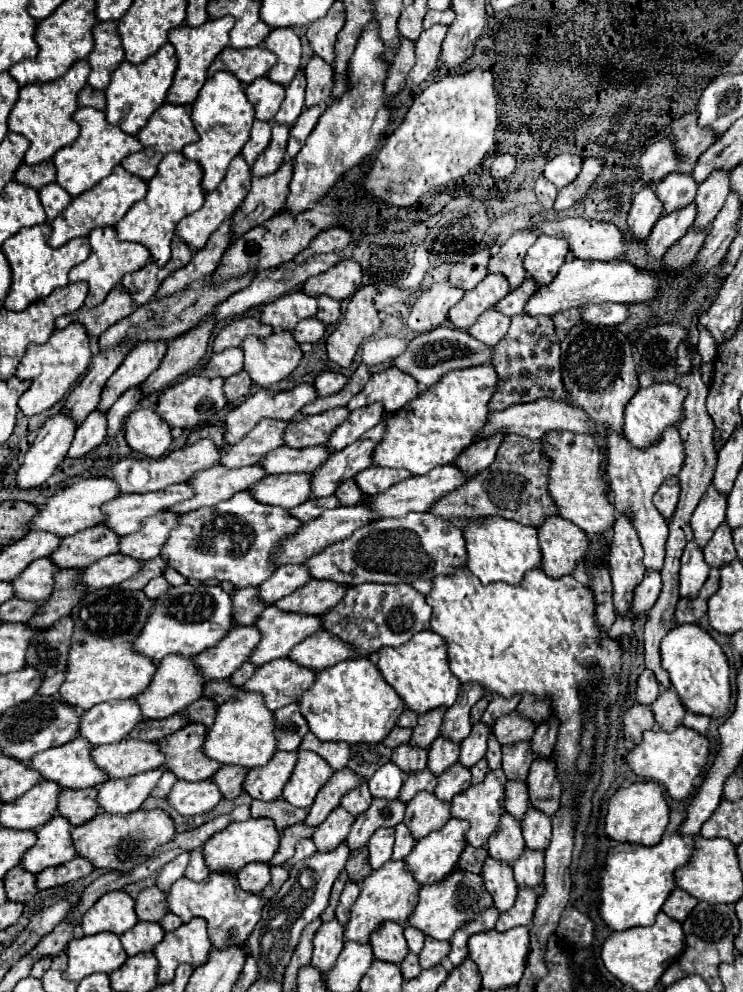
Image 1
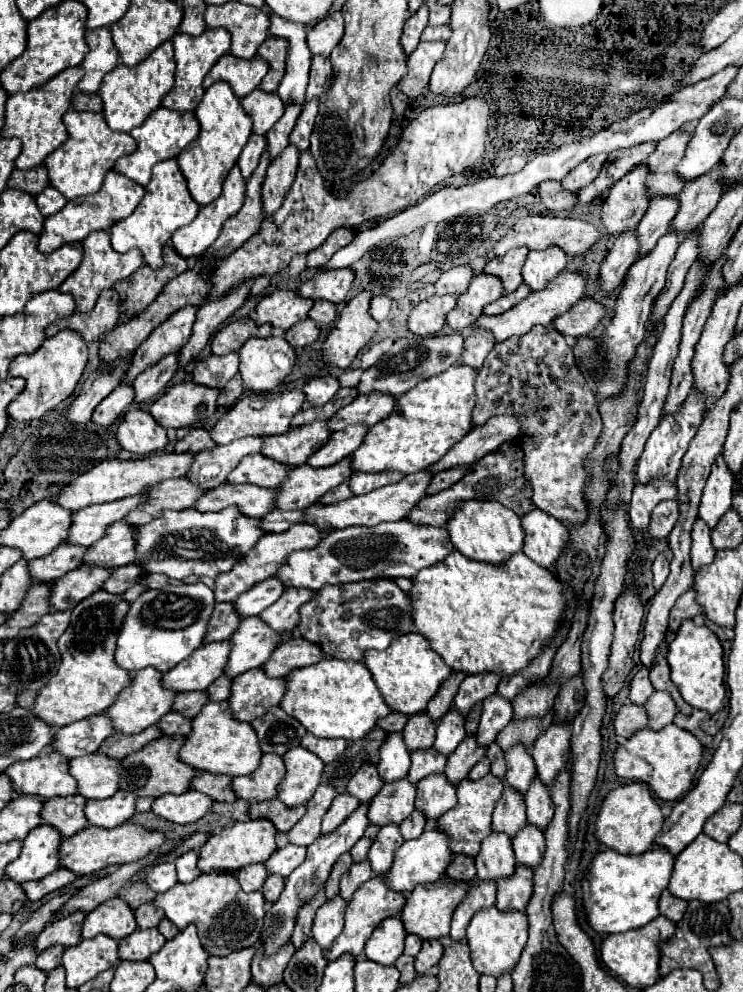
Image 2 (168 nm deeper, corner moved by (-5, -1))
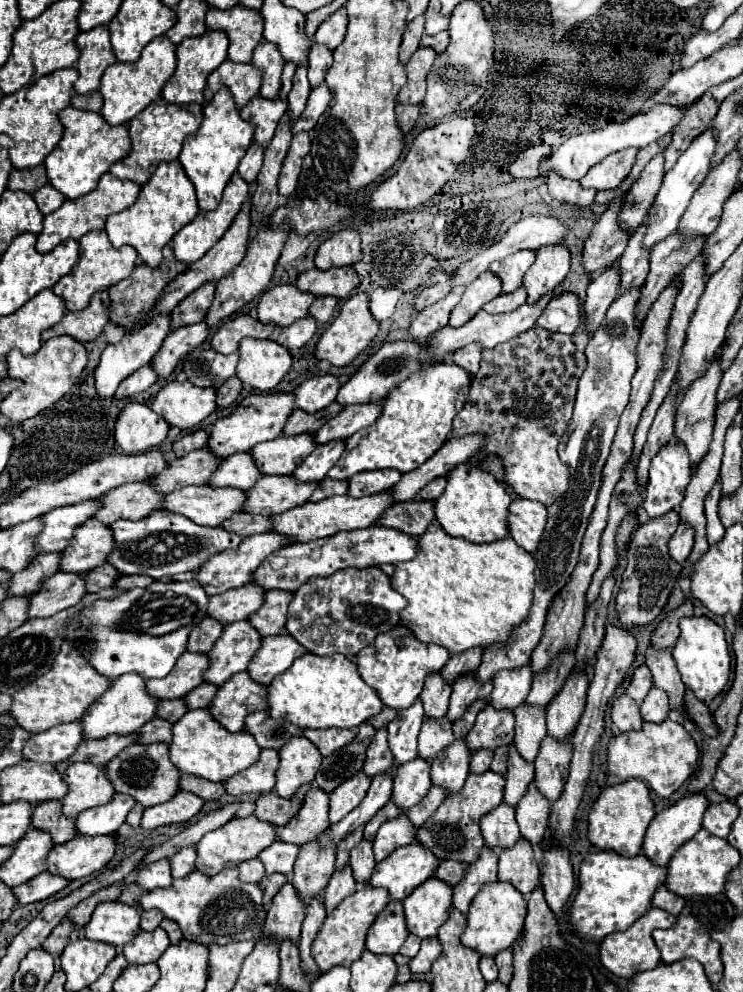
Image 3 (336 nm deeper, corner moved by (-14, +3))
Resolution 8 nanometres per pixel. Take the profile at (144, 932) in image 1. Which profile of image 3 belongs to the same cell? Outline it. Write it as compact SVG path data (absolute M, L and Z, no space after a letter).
M158 927L156 931L140 931L130 943L124 945L122 953L126 961L132 965L156 963L168 945L168 933L162 927Z

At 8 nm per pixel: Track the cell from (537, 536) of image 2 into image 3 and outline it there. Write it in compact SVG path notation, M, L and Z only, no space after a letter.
M514 499L510 503L510 515L508 515L508 527L512 539L526 549L528 553L534 553L542 541L542 533L546 529L546 517L548 511L544 505L538 505L530 499Z

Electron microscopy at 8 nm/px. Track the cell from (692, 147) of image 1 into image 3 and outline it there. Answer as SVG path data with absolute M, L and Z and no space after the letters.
M658 153L644 167L640 179L626 193L626 203L624 203L624 209L620 211L620 223L624 229L634 231L644 221L646 213L650 211L650 205L654 203L654 197L658 195L658 189L662 187L664 175L666 175L664 153Z

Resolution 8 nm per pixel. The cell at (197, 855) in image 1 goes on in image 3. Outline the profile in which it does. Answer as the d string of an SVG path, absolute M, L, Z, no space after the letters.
M184 847L180 853L176 853L170 863L172 863L172 875L174 877L186 877L196 869L196 849L194 847Z

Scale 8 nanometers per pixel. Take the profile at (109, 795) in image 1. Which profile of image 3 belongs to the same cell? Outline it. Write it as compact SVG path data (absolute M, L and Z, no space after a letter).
M116 793L110 803L100 805L98 809L88 809L76 817L76 831L80 835L110 835L120 829L126 821L126 815L136 805L134 797Z

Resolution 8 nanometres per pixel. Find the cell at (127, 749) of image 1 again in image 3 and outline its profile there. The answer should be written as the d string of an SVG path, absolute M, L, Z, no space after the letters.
M72 763L64 771L64 781L70 787L68 795L62 799L62 811L66 817L76 817L84 809L104 805L114 795L106 769L94 763Z

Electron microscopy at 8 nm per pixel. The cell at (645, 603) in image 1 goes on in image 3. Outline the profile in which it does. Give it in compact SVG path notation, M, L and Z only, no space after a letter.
M680 523L676 533L672 535L670 539L670 557L674 561L680 561L680 565L686 563L690 551L692 551L692 545L694 545L694 531L692 527L688 527L686 523Z

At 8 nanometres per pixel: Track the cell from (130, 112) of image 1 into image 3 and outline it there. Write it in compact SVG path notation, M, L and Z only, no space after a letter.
M156 37L150 41L140 59L134 63L114 63L110 65L100 83L100 93L104 97L102 117L110 125L128 125L130 119L134 119L142 109L146 109L154 99L160 97L162 87L170 81L170 77L176 71L176 45L168 37Z

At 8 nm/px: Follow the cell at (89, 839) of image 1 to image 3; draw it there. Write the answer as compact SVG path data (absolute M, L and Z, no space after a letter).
M74 837L68 843L52 847L46 859L46 871L66 879L82 879L106 867L118 849L118 837Z

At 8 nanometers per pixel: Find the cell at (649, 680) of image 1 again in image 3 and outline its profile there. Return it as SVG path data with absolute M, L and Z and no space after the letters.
M642 665L642 667L638 667L634 671L630 687L626 689L626 695L630 695L632 699L636 699L640 703L650 689L652 689L652 673L650 673L650 669L646 665Z

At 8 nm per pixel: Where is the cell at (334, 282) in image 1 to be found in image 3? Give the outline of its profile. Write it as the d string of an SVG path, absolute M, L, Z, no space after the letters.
M350 265L330 267L326 271L310 269L298 277L296 287L314 295L332 295L338 299L346 299L358 287L358 275Z

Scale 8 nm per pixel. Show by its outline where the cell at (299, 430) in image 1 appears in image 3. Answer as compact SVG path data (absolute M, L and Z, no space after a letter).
M300 433L298 437L280 435L272 441L258 443L250 453L262 473L290 475L316 447L318 443L314 441L314 433Z

